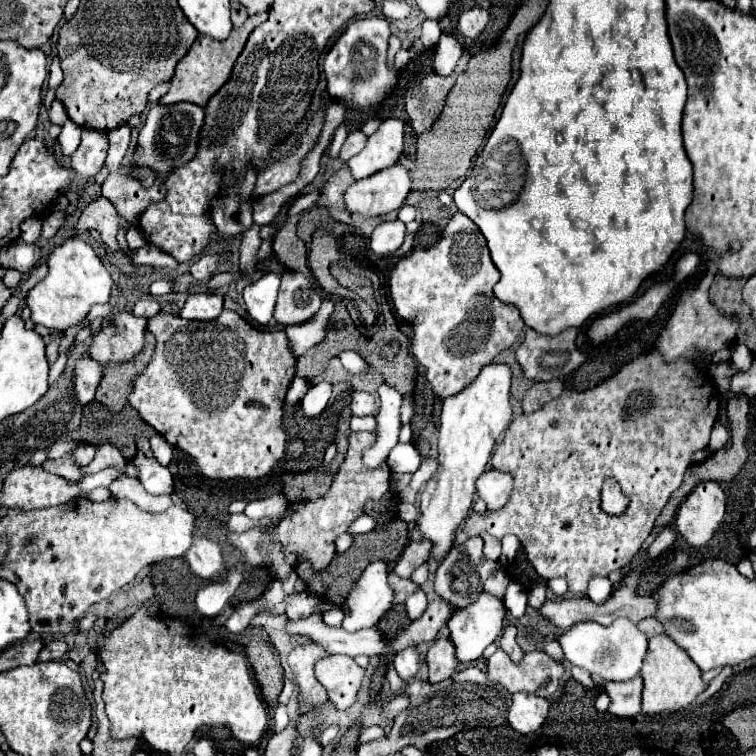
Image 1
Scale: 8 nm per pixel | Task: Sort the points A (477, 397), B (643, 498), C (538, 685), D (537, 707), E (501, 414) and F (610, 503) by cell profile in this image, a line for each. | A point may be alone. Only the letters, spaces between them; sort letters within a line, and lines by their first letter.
A E
B
C
D
F

